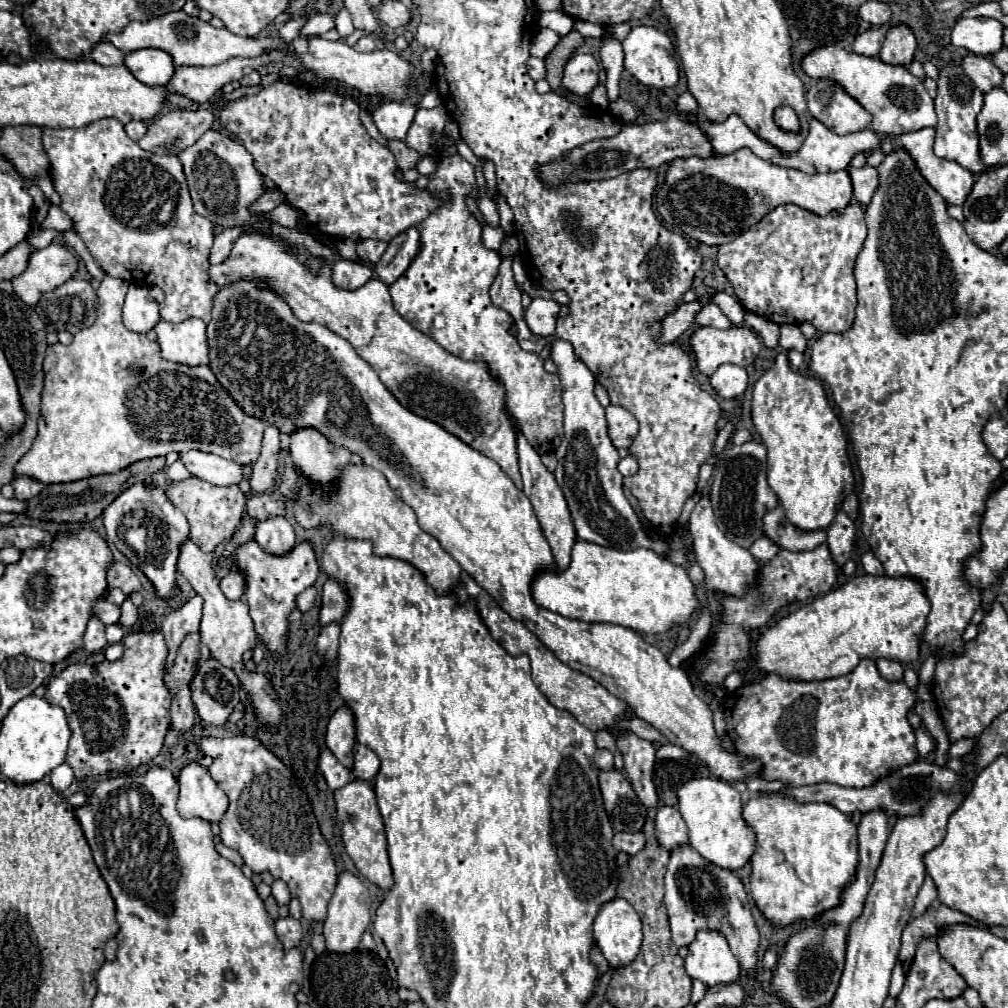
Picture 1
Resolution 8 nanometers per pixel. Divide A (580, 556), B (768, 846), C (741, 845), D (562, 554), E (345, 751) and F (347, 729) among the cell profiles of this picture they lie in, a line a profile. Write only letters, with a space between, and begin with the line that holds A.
A
B
C
D
E F

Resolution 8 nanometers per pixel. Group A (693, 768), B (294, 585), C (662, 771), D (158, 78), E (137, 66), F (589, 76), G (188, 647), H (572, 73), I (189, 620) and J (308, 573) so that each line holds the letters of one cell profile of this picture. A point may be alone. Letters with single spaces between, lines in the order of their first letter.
A C
B J
D E
F H
G
I

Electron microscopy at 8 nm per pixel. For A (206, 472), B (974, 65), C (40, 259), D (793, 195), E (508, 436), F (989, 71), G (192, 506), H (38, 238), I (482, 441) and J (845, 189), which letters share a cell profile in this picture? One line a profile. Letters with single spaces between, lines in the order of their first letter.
A
B F
C
D J
E I
G
H

